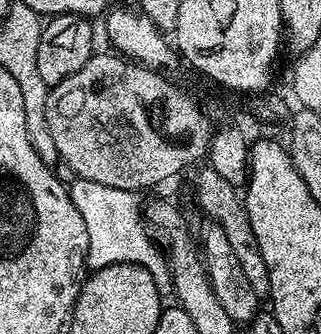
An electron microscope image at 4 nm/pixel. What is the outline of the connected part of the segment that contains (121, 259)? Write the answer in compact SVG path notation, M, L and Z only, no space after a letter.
M76 178L72 182L69 185L69 194L86 225L88 242L87 267L93 270L109 267L110 264L116 263L137 263L147 268L154 276L155 286L160 294L162 296L169 295L173 291L172 271L168 266L167 255L163 252L163 249L154 240L153 243L148 236L149 231L143 219L144 200L141 200L143 198L141 193L139 191L108 188L106 184L98 184L97 181L86 180L85 178Z

